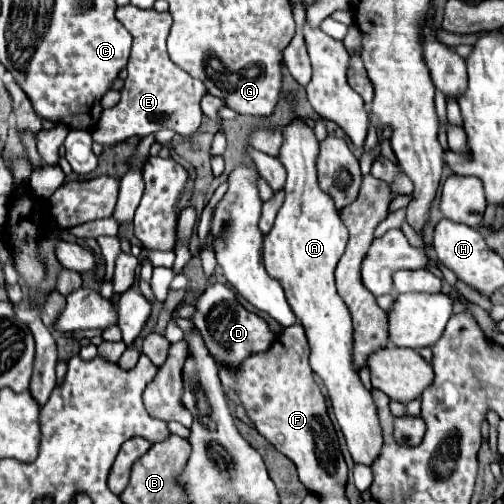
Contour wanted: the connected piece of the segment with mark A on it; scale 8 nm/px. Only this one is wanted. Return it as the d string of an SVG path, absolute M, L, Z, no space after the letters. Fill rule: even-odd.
M294 116L290 124L286 124L282 128L282 146L278 152L278 160L284 164L286 172L288 172L288 180L284 186L284 204L278 210L276 222L272 226L272 230L266 234L264 238L264 264L270 276L278 278L284 286L286 292L286 300L292 308L292 312L296 314L296 318L300 320L300 324L306 330L308 342L310 342L310 364L312 370L324 380L336 418L342 426L342 432L346 436L346 444L348 450L354 458L354 462L360 464L372 464L374 458L378 456L378 450L382 448L382 426L378 420L378 408L372 400L372 394L368 392L368 388L364 388L360 374L354 368L354 328L352 328L352 316L348 306L344 304L342 296L338 294L336 288L336 280L334 280L334 270L336 264L340 260L340 256L346 250L346 242L348 242L348 230L346 226L340 224L338 218L338 210L334 208L334 202L330 200L330 196L326 196L326 192L320 190L318 180L316 180L316 156L318 156L318 140L314 136L314 130L306 124L304 118Z

